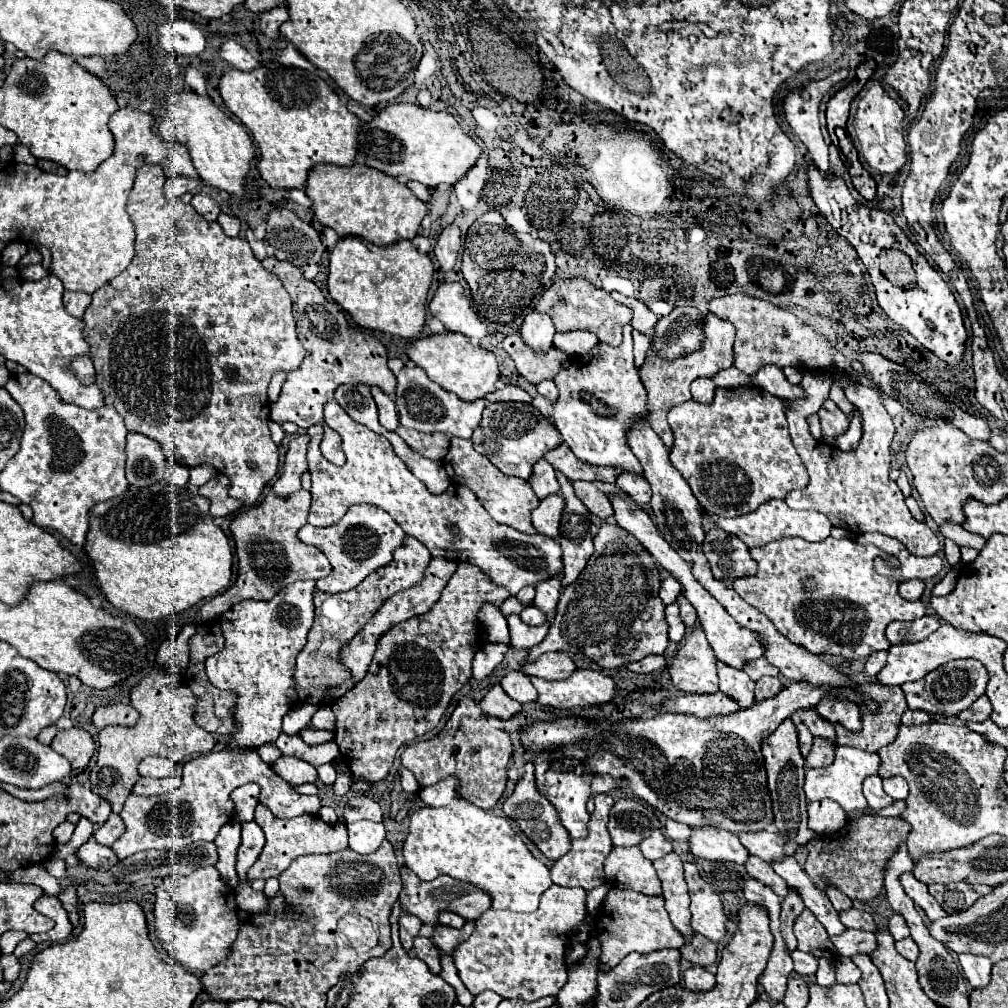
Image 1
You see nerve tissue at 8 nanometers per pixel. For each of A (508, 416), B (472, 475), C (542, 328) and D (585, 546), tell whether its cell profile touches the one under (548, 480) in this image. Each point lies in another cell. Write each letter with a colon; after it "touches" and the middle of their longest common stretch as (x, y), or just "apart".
A: touches (533, 466)
B: touches (533, 490)
C: apart
D: touches (558, 481)

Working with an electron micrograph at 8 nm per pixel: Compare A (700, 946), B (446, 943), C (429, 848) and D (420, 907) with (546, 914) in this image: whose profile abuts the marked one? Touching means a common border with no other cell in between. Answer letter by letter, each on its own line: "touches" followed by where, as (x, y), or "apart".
A: apart
B: touches (466, 939)
C: touches (524, 912)
D: touches (483, 912)

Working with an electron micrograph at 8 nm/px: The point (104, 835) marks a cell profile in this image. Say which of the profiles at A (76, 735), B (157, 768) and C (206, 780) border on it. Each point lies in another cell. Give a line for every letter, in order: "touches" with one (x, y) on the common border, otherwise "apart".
A: apart
B: apart
C: touches (122, 833)

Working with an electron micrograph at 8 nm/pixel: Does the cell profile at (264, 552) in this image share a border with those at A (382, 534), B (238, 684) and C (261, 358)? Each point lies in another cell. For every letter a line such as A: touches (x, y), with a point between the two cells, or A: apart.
A: touches (315, 549)
B: touches (265, 600)
C: touches (253, 504)

